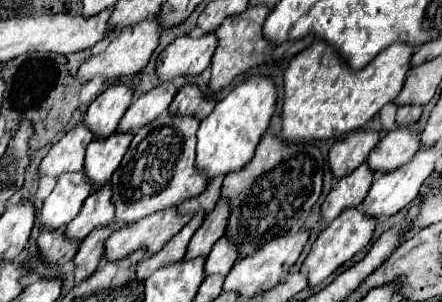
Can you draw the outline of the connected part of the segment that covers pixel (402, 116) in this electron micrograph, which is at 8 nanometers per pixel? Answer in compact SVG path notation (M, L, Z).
M413 105L399 107L397 109L397 127L411 127L411 125L415 125L419 121L419 117L421 117L421 111L423 111L423 107L413 107Z

